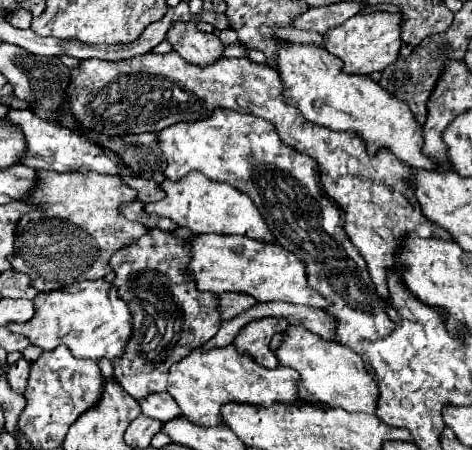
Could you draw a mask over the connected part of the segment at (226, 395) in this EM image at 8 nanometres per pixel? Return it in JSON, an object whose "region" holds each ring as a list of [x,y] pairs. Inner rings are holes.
{"region":[[[235,344],[217,350],[197,348],[193,354],[171,366],[167,392],[173,396],[185,418],[201,426],[215,426],[221,422],[219,408],[225,402],[247,402],[259,406],[269,406],[273,402],[297,402],[297,372],[289,366],[269,370],[253,362],[249,354],[241,354]]]}

